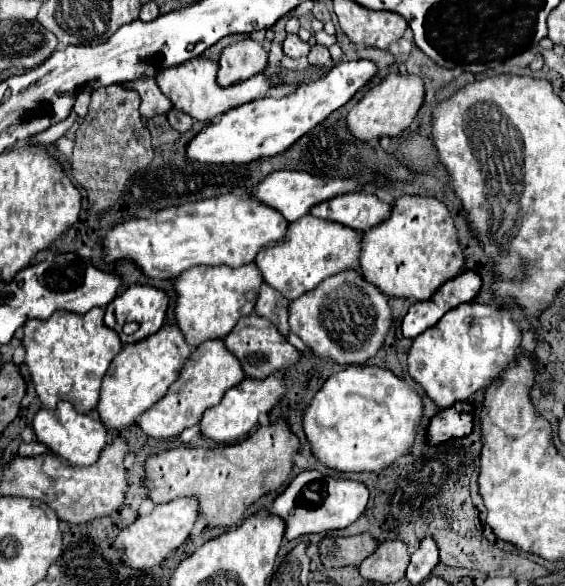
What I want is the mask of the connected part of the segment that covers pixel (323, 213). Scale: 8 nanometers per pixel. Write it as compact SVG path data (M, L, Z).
M353 191L331 197L329 201L315 205L309 213L319 219L329 219L347 225L355 231L367 231L389 217L391 205L379 201L373 193Z

